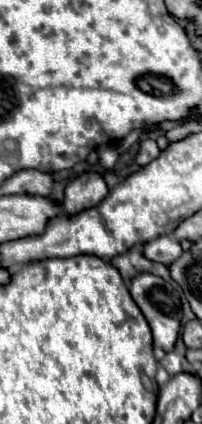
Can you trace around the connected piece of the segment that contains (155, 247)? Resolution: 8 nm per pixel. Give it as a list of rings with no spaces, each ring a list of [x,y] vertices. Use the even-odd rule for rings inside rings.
[[[162,235],[162,237],[146,243],[142,247],[142,253],[150,261],[158,261],[158,263],[170,265],[174,259],[178,259],[182,255],[182,247],[180,247],[180,243],[174,237]]]

